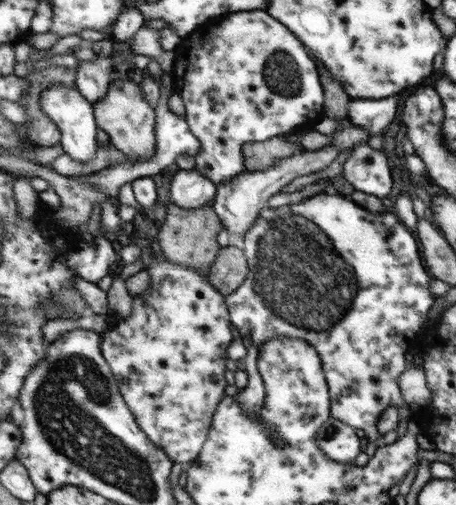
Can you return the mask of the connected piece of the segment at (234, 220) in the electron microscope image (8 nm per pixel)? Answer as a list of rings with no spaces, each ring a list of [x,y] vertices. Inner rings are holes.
[[[343,123],[339,126],[335,133],[331,144],[321,147],[319,150],[310,151],[303,150],[302,153],[294,155],[294,157],[286,157],[276,165],[268,167],[266,170],[249,172],[245,169],[240,175],[226,180],[220,186],[215,187],[215,196],[212,199],[212,209],[219,216],[220,221],[225,225],[226,231],[236,233],[236,235],[244,235],[259,215],[259,211],[266,207],[268,197],[272,197],[275,193],[279,193],[284,185],[290,183],[292,179],[300,177],[301,175],[310,175],[315,171],[320,171],[324,167],[328,167],[331,161],[346,149],[366,143],[369,138],[368,133],[360,127],[351,127],[350,124]]]

